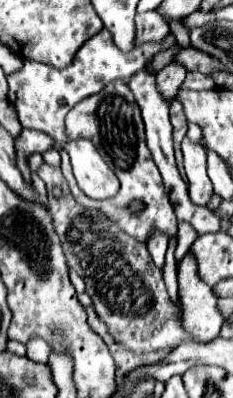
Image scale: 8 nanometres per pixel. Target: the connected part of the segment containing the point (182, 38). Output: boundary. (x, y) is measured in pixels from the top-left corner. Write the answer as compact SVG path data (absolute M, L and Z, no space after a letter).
M171 21L171 23L169 23L169 27L171 27L171 33L177 37L177 43L179 43L179 45L183 45L183 47L191 47L187 31L185 31L183 27L179 27L179 25L181 25L181 21Z

